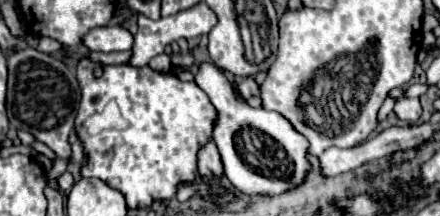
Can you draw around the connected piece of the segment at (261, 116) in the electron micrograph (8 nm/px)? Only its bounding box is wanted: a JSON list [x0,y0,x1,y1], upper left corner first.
[194,63,308,197]

